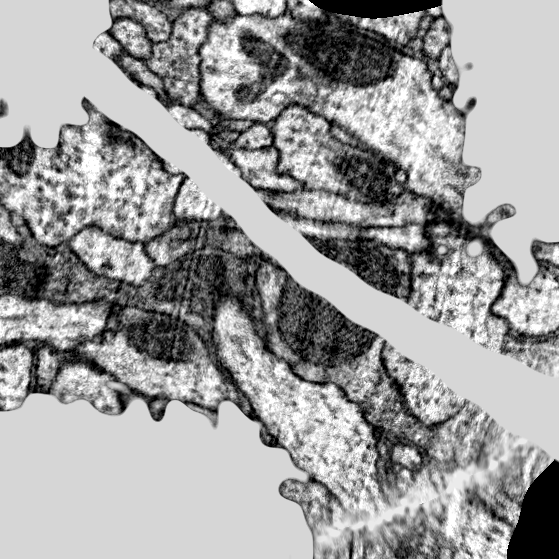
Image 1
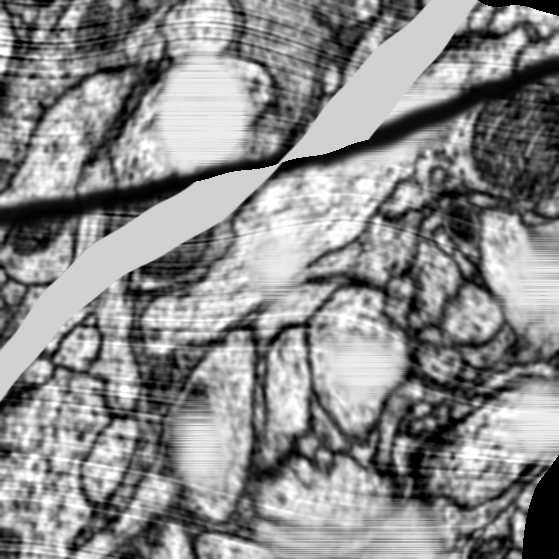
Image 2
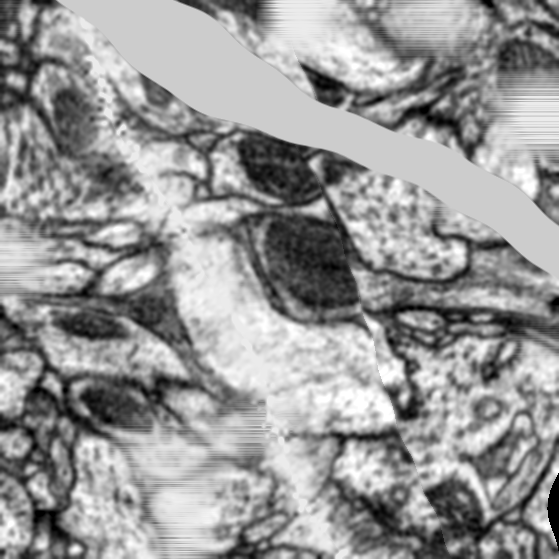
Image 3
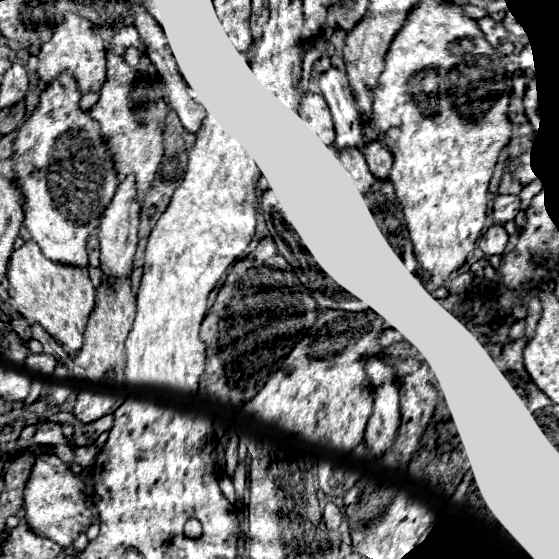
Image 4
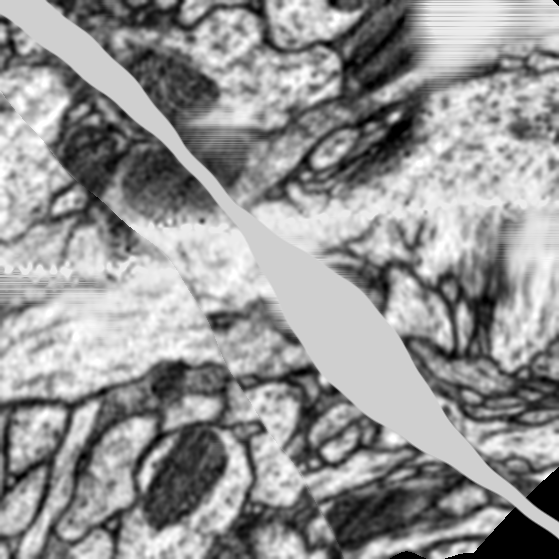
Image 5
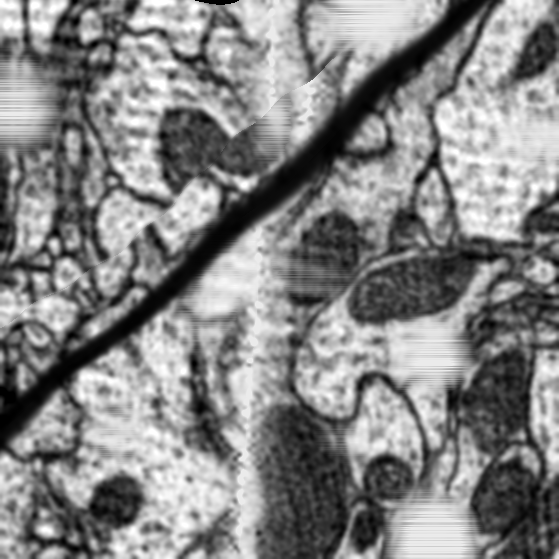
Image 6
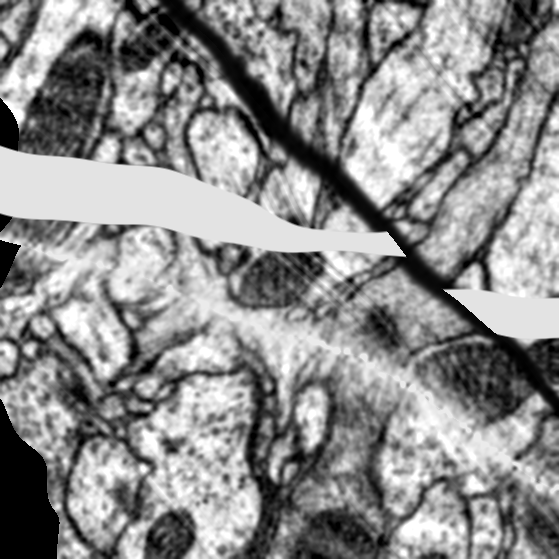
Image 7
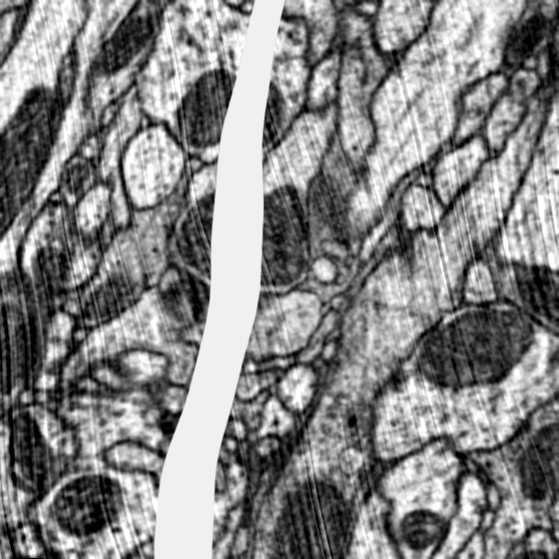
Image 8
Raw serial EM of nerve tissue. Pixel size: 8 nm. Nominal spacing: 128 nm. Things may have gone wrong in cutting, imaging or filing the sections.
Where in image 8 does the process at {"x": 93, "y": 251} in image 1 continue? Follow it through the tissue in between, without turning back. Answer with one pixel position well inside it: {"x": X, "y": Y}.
{"x": 403, "y": 17}

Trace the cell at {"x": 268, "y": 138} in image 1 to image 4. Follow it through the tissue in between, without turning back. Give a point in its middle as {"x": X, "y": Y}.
{"x": 380, "y": 161}

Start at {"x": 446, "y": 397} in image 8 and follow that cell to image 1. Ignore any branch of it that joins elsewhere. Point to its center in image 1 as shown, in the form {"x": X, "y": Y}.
{"x": 455, "y": 286}

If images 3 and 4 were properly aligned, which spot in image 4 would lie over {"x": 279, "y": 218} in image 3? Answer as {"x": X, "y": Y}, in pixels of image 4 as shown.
{"x": 284, "y": 277}

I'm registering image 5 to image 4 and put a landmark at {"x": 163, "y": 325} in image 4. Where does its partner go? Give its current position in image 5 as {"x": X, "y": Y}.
{"x": 253, "y": 279}

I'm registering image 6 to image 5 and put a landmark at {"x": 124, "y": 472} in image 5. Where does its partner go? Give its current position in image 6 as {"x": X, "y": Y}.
{"x": 237, "y": 118}

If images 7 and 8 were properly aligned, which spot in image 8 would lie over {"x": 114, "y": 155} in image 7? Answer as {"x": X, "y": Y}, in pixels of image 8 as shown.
{"x": 53, "y": 189}

